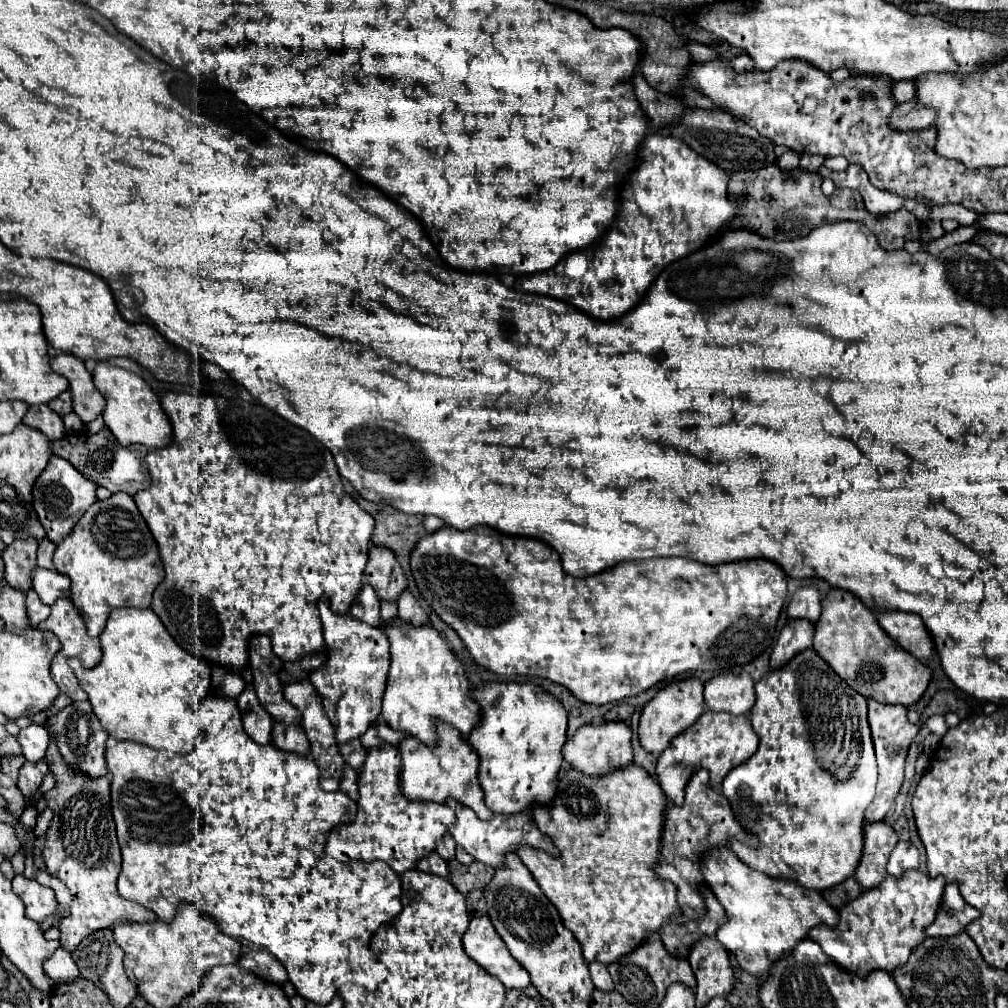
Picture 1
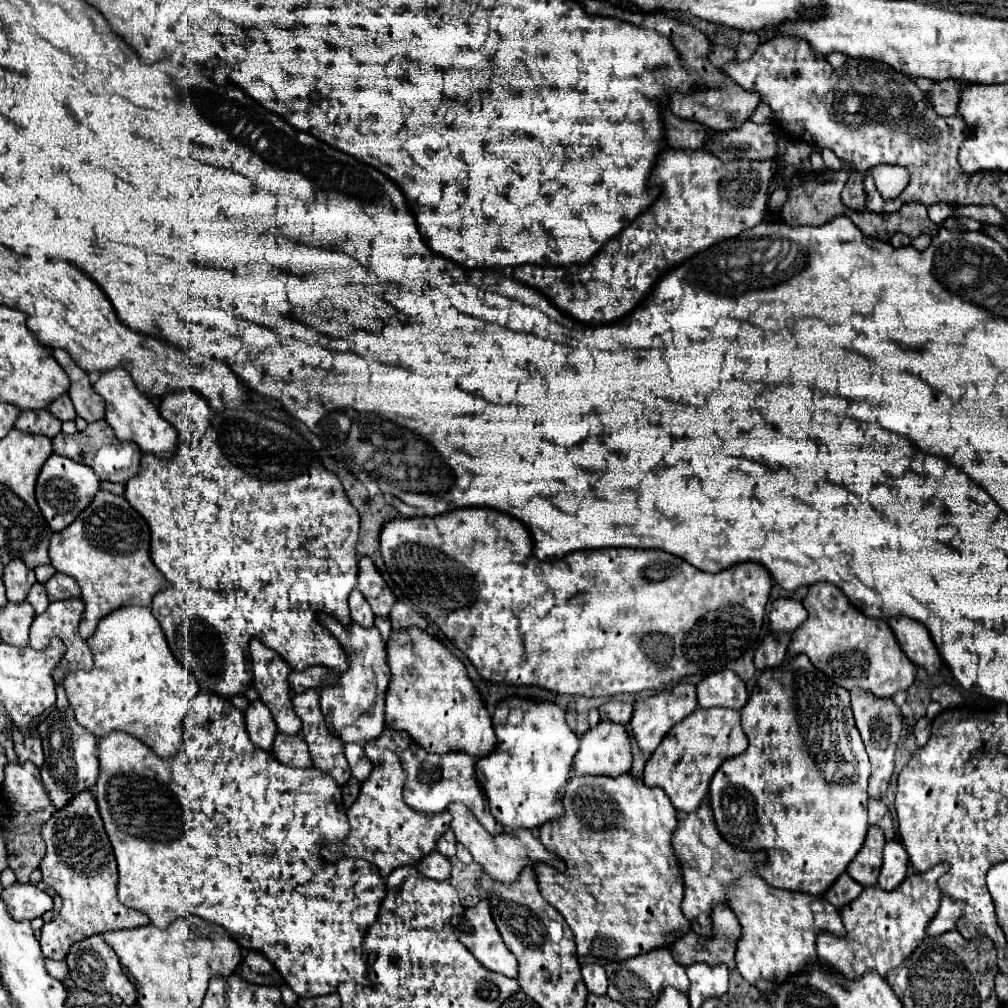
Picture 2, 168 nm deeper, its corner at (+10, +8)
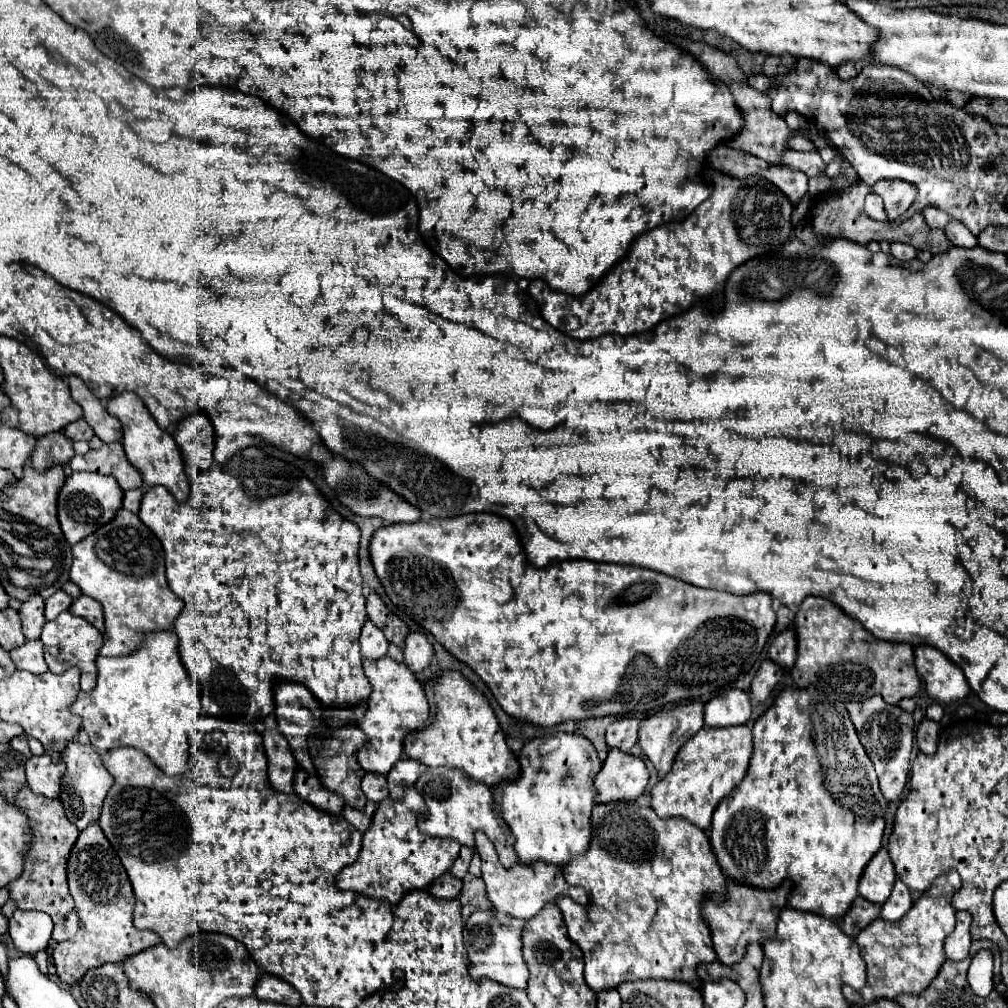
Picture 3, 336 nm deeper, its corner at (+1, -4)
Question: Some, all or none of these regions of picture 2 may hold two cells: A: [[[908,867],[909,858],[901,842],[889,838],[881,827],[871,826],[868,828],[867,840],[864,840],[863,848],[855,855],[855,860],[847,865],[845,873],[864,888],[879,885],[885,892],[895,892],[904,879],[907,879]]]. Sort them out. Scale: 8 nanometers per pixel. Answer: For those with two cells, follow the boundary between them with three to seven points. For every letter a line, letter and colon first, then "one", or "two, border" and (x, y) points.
A: two, border (888, 837), (882, 849), (882, 863), (878, 873), (877, 884)

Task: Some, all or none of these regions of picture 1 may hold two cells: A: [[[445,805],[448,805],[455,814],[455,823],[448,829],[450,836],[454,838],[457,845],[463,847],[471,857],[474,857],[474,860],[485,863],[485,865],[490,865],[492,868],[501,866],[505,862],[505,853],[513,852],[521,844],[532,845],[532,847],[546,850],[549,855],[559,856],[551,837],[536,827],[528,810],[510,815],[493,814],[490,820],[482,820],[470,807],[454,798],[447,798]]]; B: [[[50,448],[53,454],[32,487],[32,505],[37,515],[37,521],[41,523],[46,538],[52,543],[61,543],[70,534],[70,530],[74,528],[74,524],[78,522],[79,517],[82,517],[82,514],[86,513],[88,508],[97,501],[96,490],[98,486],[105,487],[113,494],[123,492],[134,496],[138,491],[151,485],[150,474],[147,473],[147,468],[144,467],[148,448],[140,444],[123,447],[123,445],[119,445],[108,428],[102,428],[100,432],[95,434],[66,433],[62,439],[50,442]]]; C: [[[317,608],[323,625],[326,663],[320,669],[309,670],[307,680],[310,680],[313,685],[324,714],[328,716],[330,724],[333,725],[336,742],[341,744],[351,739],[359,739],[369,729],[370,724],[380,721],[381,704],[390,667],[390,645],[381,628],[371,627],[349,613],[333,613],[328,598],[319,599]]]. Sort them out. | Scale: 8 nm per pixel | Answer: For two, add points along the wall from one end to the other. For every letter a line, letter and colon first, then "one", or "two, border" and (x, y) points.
A: one
B: two, border (53, 454), (67, 460), (84, 476), (98, 485)
C: one

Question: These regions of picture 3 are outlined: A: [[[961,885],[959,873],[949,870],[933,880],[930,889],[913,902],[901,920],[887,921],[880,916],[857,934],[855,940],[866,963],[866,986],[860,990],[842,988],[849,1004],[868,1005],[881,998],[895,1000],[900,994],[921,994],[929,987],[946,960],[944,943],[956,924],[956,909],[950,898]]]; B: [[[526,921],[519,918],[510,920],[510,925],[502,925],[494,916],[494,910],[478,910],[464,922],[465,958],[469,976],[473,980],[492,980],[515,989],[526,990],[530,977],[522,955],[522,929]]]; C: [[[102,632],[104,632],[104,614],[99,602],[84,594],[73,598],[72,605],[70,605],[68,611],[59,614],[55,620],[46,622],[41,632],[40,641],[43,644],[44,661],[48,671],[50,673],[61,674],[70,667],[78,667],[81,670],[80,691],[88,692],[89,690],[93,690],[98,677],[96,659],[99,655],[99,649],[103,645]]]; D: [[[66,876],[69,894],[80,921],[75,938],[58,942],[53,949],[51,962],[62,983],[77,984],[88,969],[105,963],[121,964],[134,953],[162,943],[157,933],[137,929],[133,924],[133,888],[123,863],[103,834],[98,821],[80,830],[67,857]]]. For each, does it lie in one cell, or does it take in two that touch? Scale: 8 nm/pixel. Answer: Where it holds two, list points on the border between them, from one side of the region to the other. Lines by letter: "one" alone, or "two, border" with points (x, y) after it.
A: one
B: one
C: two, border (68, 611), (82, 616), (101, 632)
D: one

